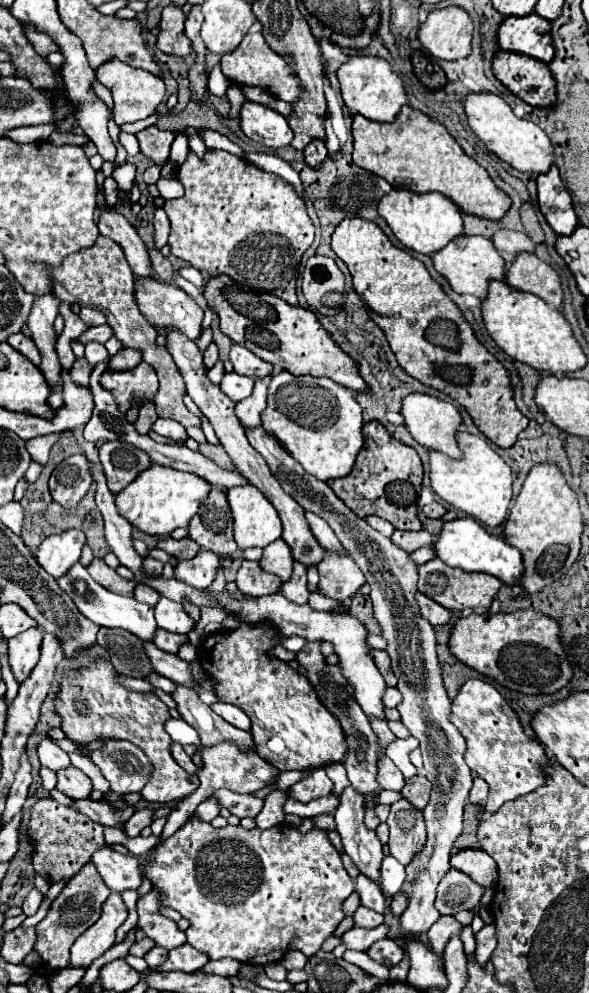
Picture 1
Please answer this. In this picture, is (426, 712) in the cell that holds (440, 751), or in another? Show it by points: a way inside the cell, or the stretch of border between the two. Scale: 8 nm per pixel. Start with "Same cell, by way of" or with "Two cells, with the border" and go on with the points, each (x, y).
Same cell, by way of (433, 732)

